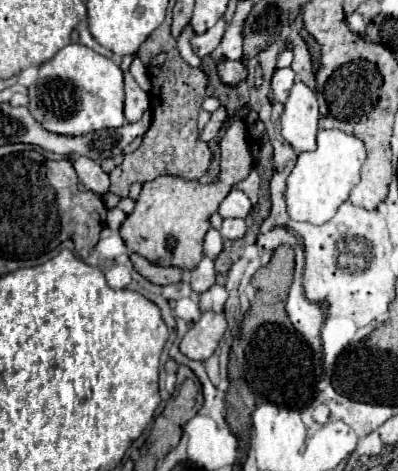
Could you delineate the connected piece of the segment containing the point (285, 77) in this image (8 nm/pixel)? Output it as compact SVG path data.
M280 68L274 72L274 78L272 78L272 90L274 90L274 96L278 102L286 102L288 98L288 92L294 84L294 70L292 68Z

